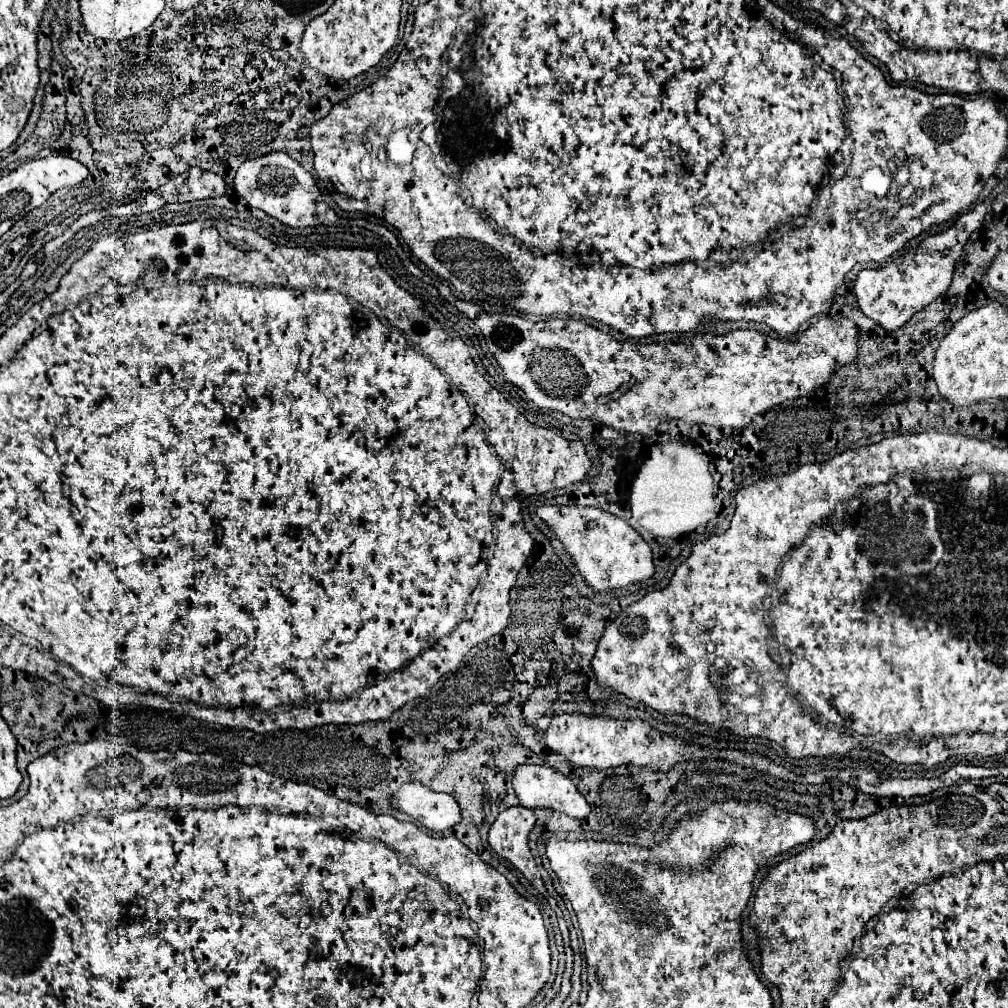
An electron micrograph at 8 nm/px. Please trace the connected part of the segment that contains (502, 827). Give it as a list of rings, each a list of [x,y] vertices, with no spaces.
[[[516,805],[498,813],[488,833],[488,845],[504,859],[508,859],[541,894],[547,893],[544,881],[536,869],[534,857],[528,849],[528,833],[536,817],[530,809]]]

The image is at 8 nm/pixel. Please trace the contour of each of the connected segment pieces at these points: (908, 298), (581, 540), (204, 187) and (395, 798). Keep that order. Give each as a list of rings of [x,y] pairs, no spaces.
[[[992,193],[986,201],[976,205],[972,211],[962,213],[952,227],[924,239],[918,245],[918,249],[914,249],[912,253],[906,253],[904,257],[896,257],[892,263],[880,269],[862,269],[854,283],[854,293],[858,297],[858,305],[862,313],[872,321],[876,321],[882,329],[898,331],[918,311],[922,311],[936,297],[940,297],[950,287],[956,261],[960,259],[970,233],[982,227],[984,217],[990,211],[990,205],[992,205]]]
[[[544,505],[538,507],[538,517],[544,519],[562,539],[566,551],[576,561],[582,577],[596,591],[626,587],[654,575],[652,551],[648,543],[624,519],[598,507],[582,505]]]
[[[196,167],[170,179],[166,185],[148,193],[142,201],[144,201],[144,211],[154,211],[166,203],[186,203],[194,199],[220,197],[224,195],[224,191],[226,185],[220,175]]]
[[[418,781],[404,783],[390,795],[390,805],[432,831],[446,831],[460,823],[460,807],[454,797],[436,793]]]

